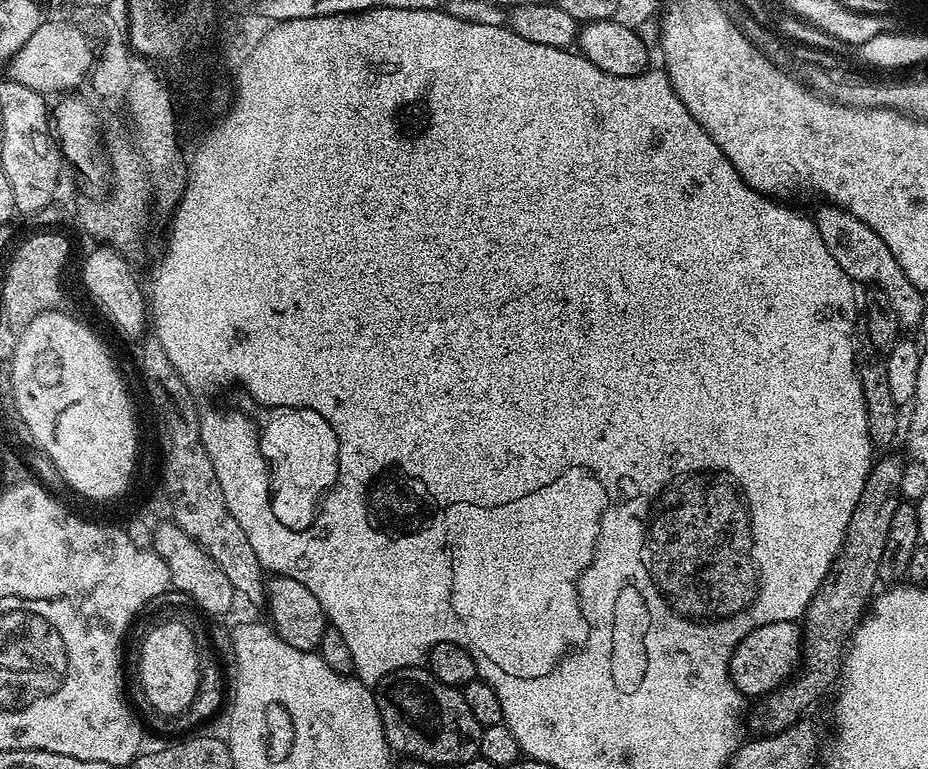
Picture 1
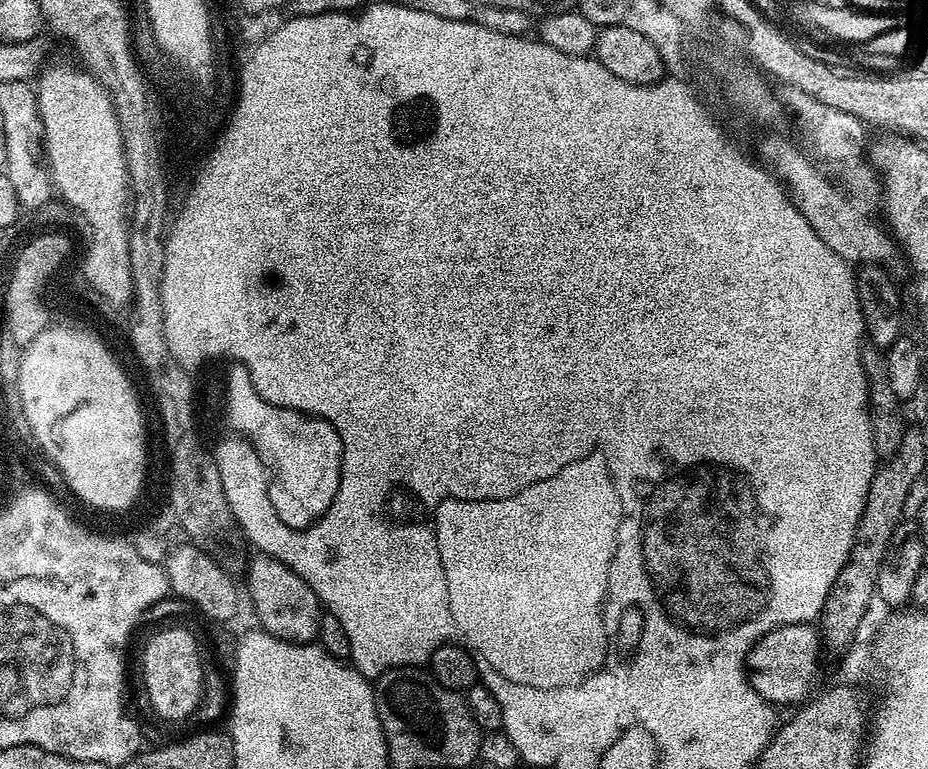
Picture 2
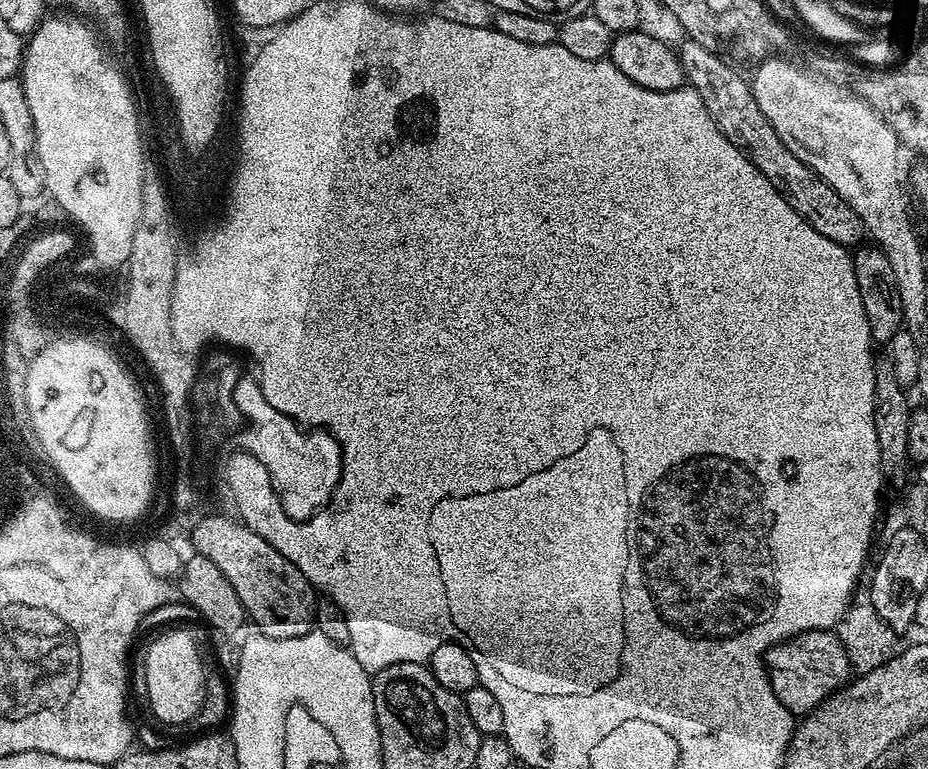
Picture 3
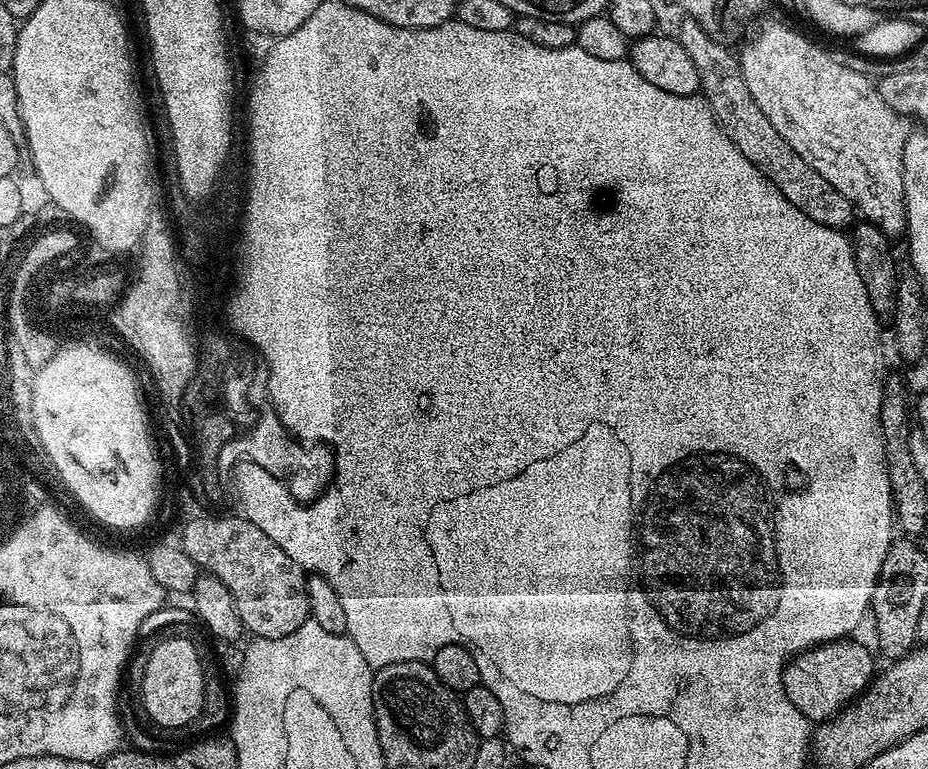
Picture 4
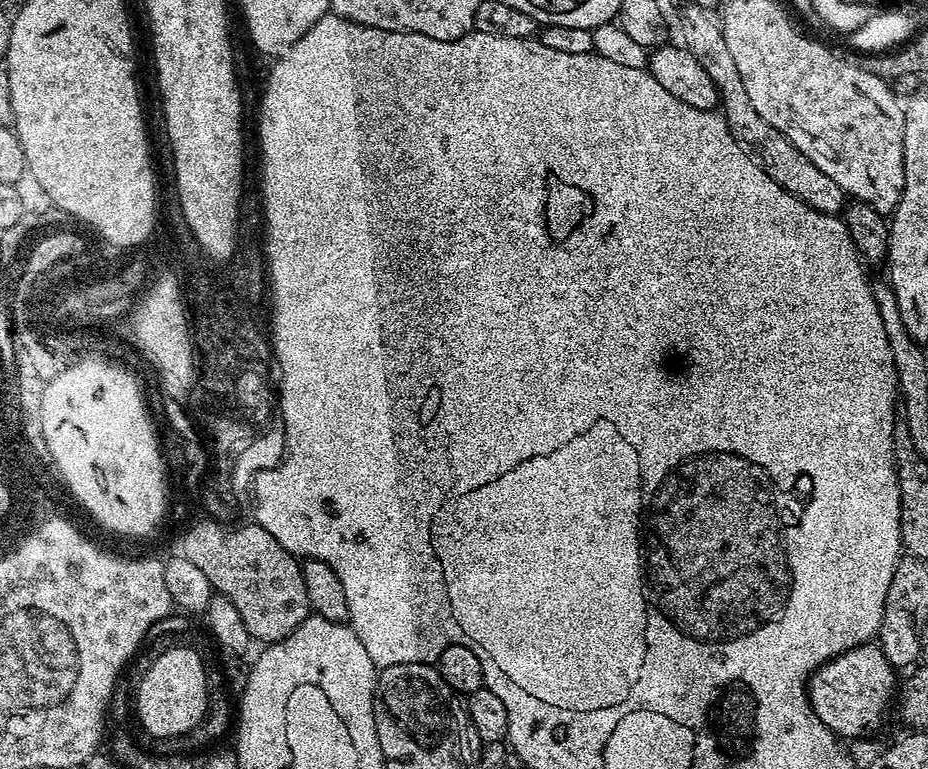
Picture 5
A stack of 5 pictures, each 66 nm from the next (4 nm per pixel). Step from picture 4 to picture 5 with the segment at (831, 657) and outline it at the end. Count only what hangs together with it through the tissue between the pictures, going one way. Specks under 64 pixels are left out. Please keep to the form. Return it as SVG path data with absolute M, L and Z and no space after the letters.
M869 642L866 644L859 644L858 647L850 649L848 652L843 652L840 656L834 657L832 660L827 660L824 665L817 668L808 678L808 701L812 707L812 712L818 714L818 718L829 728L830 731L836 733L837 737L845 738L849 736L850 739L856 740L859 736L868 736L871 732L876 732L884 724L884 711L888 707L893 707L894 697L898 692L898 680L896 684L896 676L898 676L897 669L893 668L892 663L886 658L886 654L881 650L879 643Z

